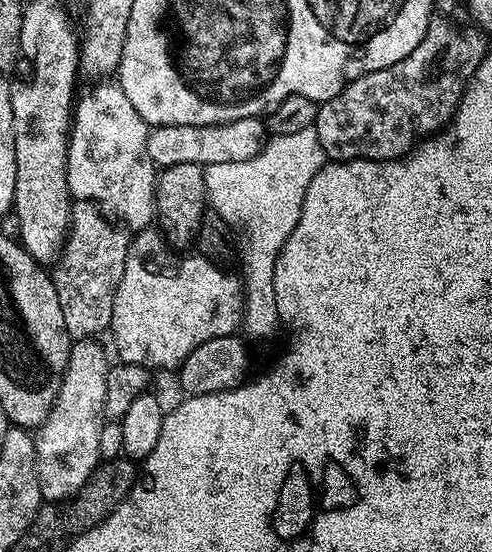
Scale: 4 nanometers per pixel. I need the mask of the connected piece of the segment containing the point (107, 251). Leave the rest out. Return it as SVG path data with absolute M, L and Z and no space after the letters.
M72 201L71 229L54 267L56 270L53 270L57 300L61 300L65 328L72 339L87 340L99 336L95 334L102 330L103 333L110 331L113 300L117 296L117 284L121 284L125 272L128 245L128 231L122 225L112 224L95 203Z

